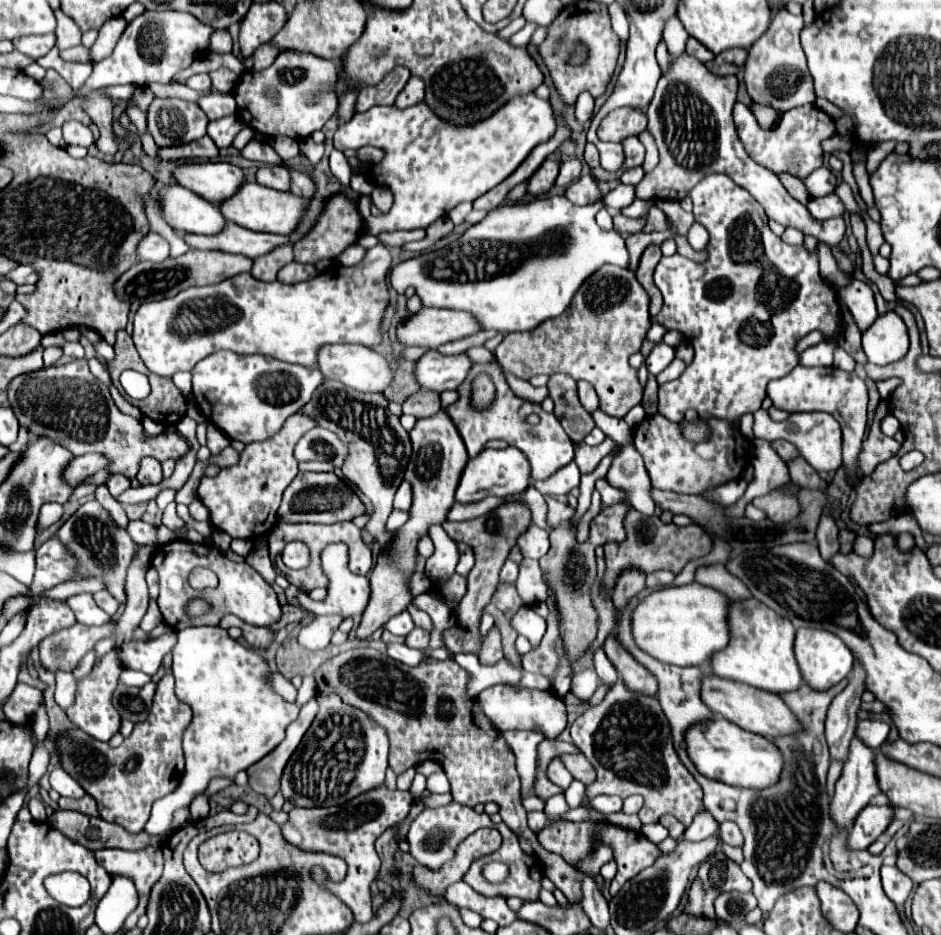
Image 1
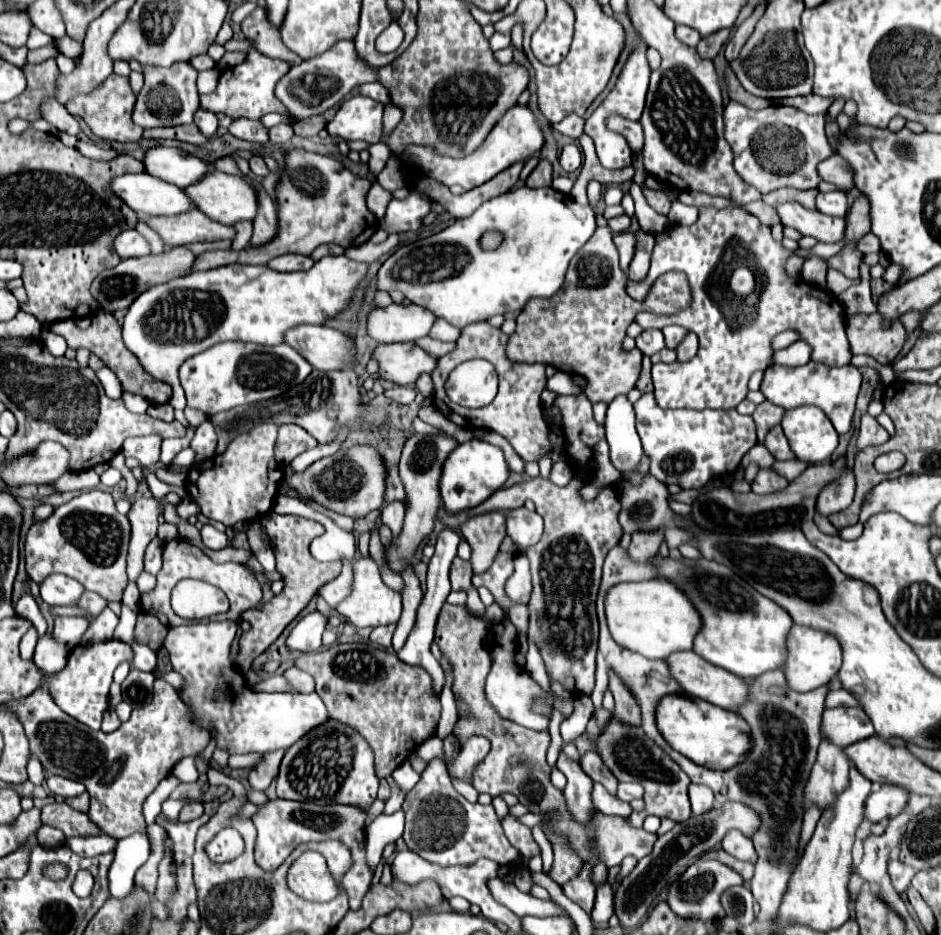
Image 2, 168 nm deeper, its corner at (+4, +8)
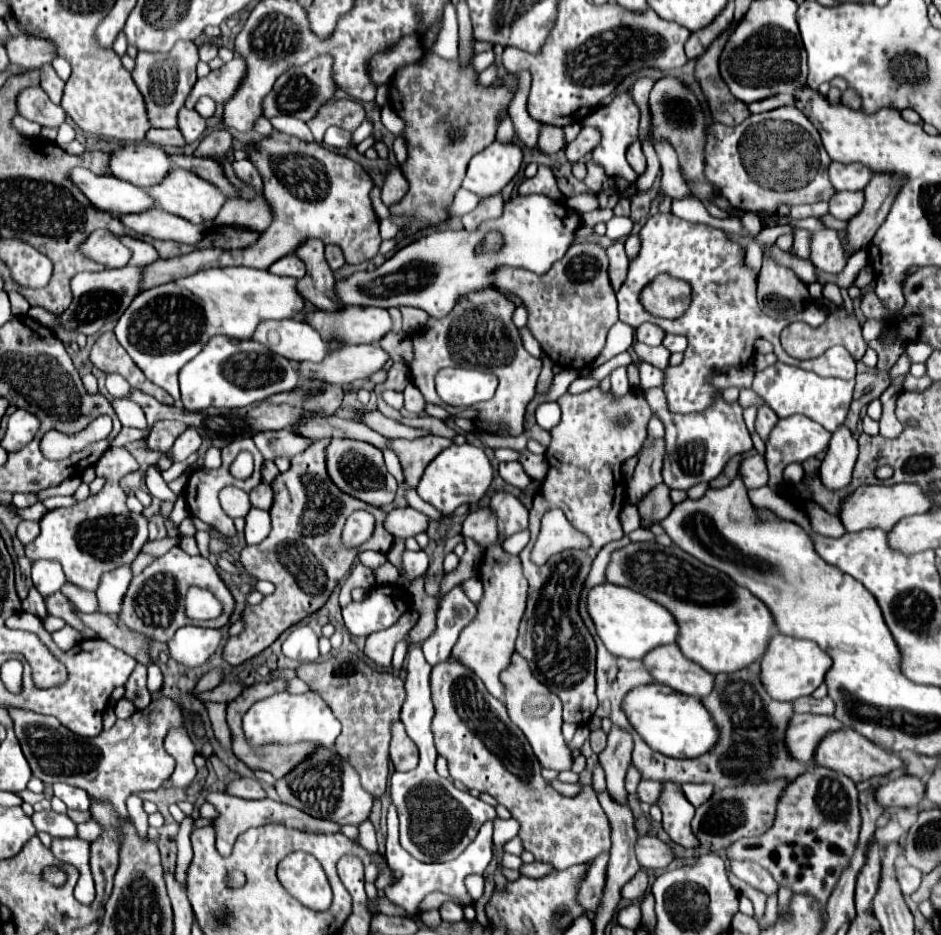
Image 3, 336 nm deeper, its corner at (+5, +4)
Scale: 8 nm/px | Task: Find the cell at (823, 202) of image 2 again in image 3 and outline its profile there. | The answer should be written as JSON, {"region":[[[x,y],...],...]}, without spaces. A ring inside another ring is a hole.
{"region":[[[840,191],[830,199],[830,215],[848,221],[854,213],[862,209],[862,191]]]}

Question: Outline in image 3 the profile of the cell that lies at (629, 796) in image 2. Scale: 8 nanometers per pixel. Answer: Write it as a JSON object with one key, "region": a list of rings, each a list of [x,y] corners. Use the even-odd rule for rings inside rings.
{"region":[[[642,779],[640,781],[640,785],[636,787],[636,791],[634,791],[634,797],[638,799],[638,801],[646,801],[646,803],[654,803],[656,799],[658,799],[658,793],[660,793],[660,783],[658,781],[652,781],[652,779]]]}

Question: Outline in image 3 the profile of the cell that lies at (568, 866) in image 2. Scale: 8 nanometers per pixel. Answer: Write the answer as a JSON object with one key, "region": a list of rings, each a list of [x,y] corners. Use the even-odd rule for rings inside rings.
{"region":[[[530,863],[530,865],[522,865],[520,867],[520,873],[526,875],[526,877],[532,877],[532,879],[538,879],[538,877],[544,877],[546,873],[552,873],[554,867],[548,865],[548,863]]]}

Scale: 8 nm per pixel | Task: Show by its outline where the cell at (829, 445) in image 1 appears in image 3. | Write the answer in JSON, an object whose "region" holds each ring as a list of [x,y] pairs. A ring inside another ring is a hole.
{"region":[[[792,415],[792,417],[780,419],[778,425],[774,427],[774,433],[770,433],[770,441],[766,443],[766,465],[770,471],[768,486],[777,492],[784,486],[784,467],[790,463],[804,463],[806,459],[820,455],[822,451],[826,451],[830,437],[832,437],[830,431],[826,431],[822,425],[818,425],[816,421],[812,421],[804,415]]]}

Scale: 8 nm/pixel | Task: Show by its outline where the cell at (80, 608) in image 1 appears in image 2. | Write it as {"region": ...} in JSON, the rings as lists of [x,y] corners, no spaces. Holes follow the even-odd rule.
{"region":[[[59,573],[45,577],[39,587],[41,599],[49,605],[73,605],[83,593],[83,585],[79,585],[79,581]]]}

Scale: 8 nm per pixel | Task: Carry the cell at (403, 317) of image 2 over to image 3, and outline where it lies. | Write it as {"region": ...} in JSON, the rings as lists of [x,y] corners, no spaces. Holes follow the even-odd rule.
{"region":[[[350,305],[338,313],[314,311],[308,315],[308,323],[322,331],[324,341],[330,341],[330,333],[338,333],[338,337],[342,337],[348,345],[380,343],[394,325],[386,309],[358,305]]]}

